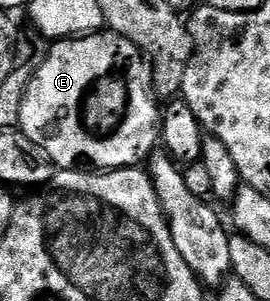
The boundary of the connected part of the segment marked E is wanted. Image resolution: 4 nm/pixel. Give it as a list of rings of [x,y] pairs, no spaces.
[[[95,33],[93,35],[83,35],[77,39],[64,39],[55,42],[51,47],[54,48],[47,53],[46,60],[38,67],[38,72],[35,70],[31,74],[30,83],[26,87],[20,117],[16,120],[20,130],[29,139],[36,141],[36,145],[40,145],[40,149],[44,149],[44,153],[48,153],[48,157],[54,162],[55,168],[58,169],[74,169],[79,165],[89,165],[94,169],[121,169],[145,164],[150,156],[155,154],[156,148],[159,146],[162,138],[161,125],[164,114],[163,108],[154,94],[154,73],[147,56],[140,53],[139,48],[135,47],[132,41],[128,41],[122,35],[113,33]]]

